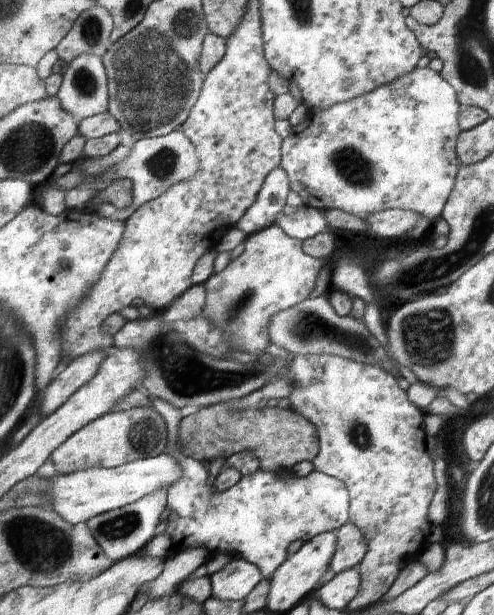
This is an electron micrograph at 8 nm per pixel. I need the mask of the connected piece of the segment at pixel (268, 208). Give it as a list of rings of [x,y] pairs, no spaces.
[[[277,166],[268,174],[256,202],[237,220],[235,228],[242,230],[248,237],[273,225],[275,216],[282,212],[286,204],[285,200],[289,196],[290,188],[285,170]]]

